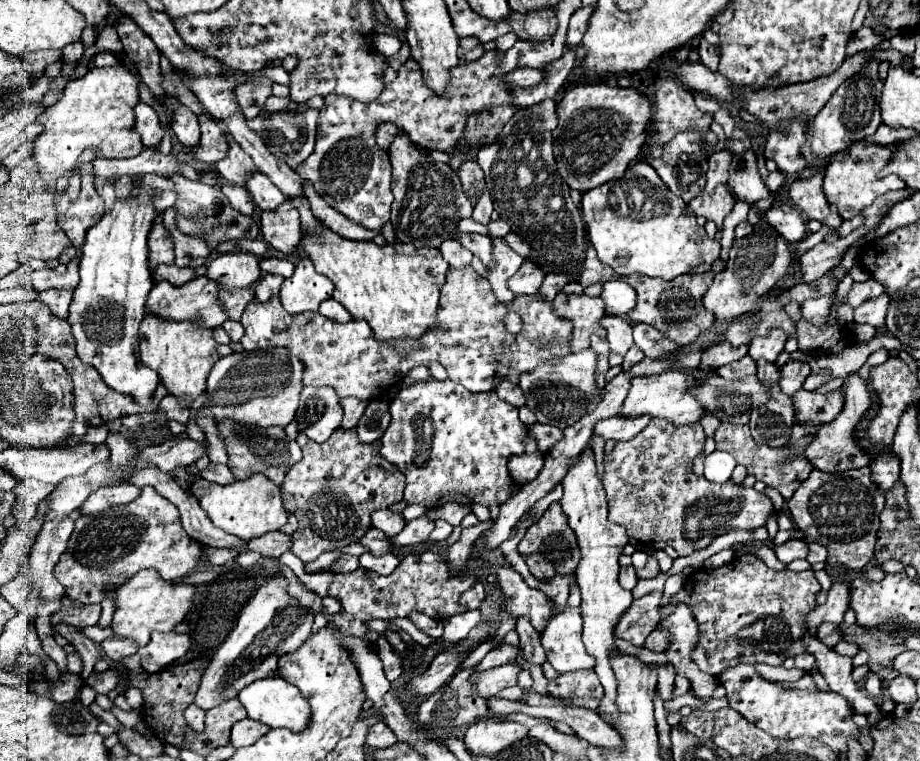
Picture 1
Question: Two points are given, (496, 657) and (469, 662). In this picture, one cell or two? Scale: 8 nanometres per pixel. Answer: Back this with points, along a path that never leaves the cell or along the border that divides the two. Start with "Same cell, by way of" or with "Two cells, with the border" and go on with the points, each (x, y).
Two cells, with the border (473, 669), (495, 648)

